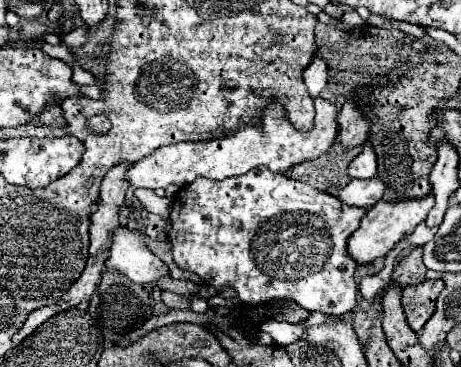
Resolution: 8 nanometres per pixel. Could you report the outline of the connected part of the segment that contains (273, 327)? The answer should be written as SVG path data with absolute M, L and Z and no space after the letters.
M261 320L259 324L259 330L261 332L267 332L271 334L271 338L275 340L275 344L281 344L281 346L287 346L289 342L295 342L301 334L301 324L293 326L293 324L287 324L287 322L277 322L277 320Z

